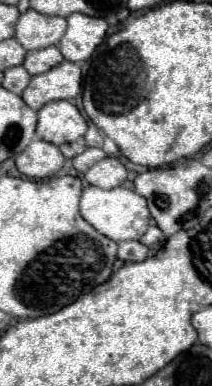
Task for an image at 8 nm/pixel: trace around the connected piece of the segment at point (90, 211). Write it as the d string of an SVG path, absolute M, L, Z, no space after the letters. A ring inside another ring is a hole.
M81 182L81 196L79 196L79 214L95 226L101 234L107 238L119 242L119 240L139 240L143 232L149 226L149 210L147 210L147 200L125 186L117 186L111 190L103 190L97 186L87 184L85 188Z

